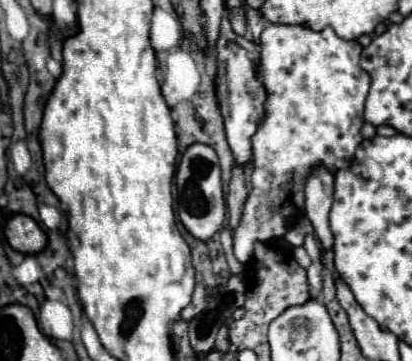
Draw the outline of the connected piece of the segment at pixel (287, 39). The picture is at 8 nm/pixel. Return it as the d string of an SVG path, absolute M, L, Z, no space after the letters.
M269 23L261 35L261 81L265 83L265 89L269 93L267 97L267 117L265 121L261 123L261 129L257 129L257 133L253 135L253 169L251 169L251 189L249 189L249 195L247 195L247 201L245 201L245 209L243 209L243 215L241 215L241 223L239 227L235 229L233 233L233 251L235 251L235 257L237 261L241 261L243 265L249 263L253 259L253 247L255 247L255 241L269 241L269 239L277 239L281 237L303 213L303 185L305 185L305 177L309 175L309 169L313 169L313 165L325 165L331 173L335 173L337 169L343 169L345 165L349 165L349 161L353 159L353 153L357 149L357 145L363 141L359 129L363 125L363 105L365 105L365 99L367 99L367 93L369 93L369 75L367 71L361 69L359 65L359 59L361 59L361 45L357 41L345 41L341 39L331 27L325 27L323 31L313 31L311 27L307 25L275 25L275 23Z

